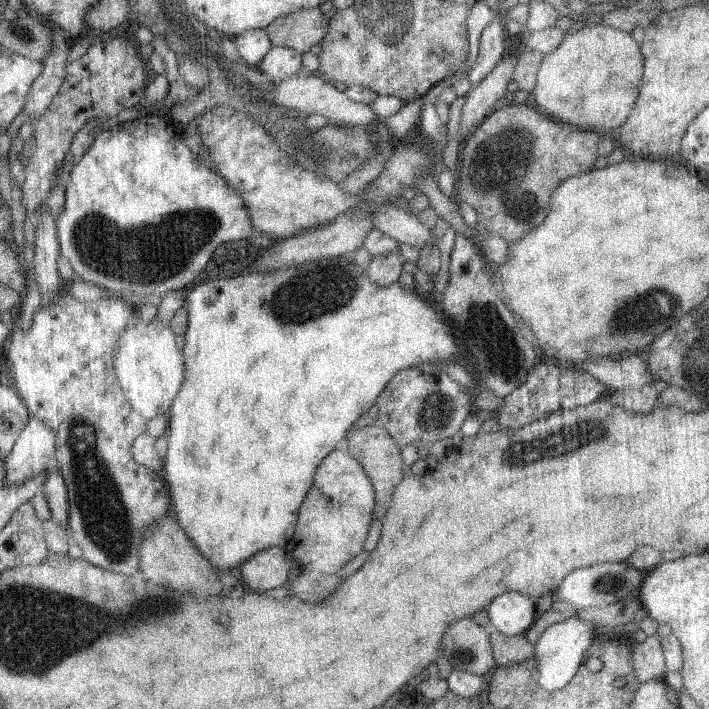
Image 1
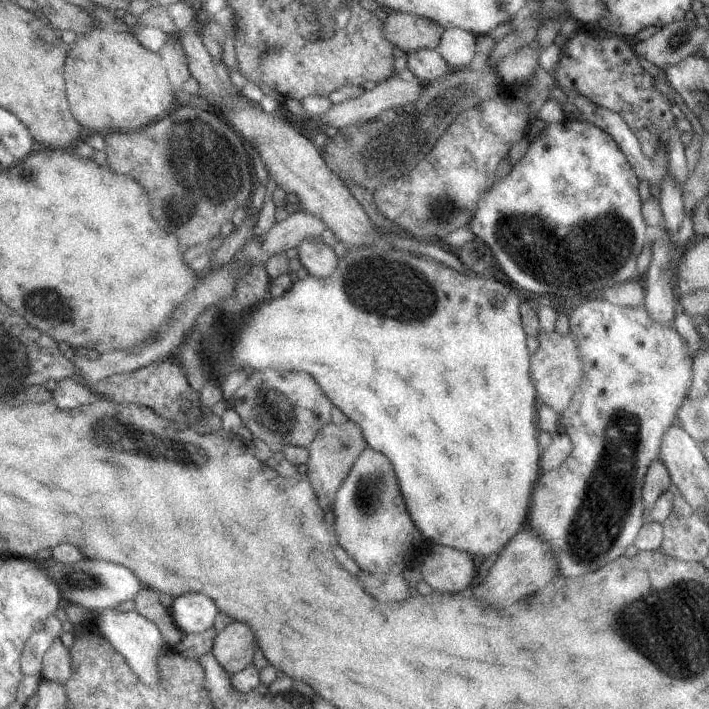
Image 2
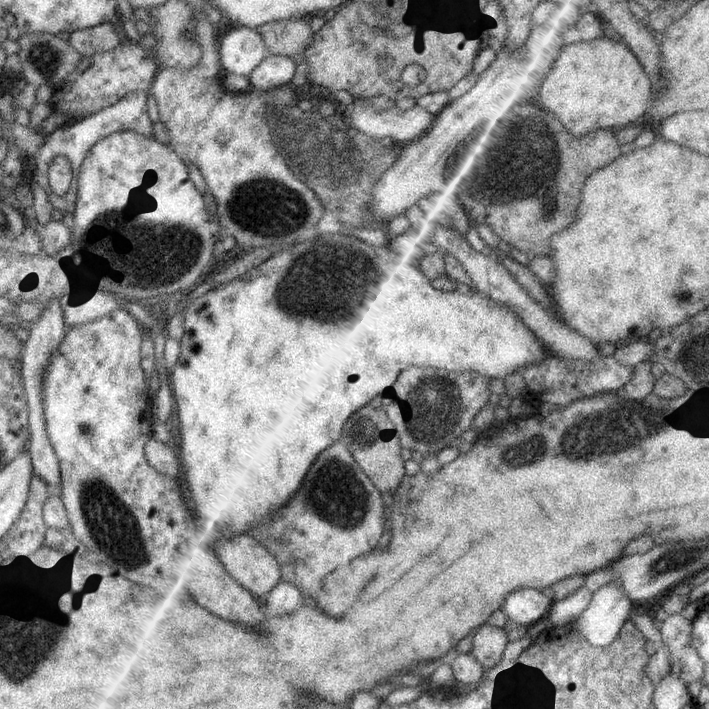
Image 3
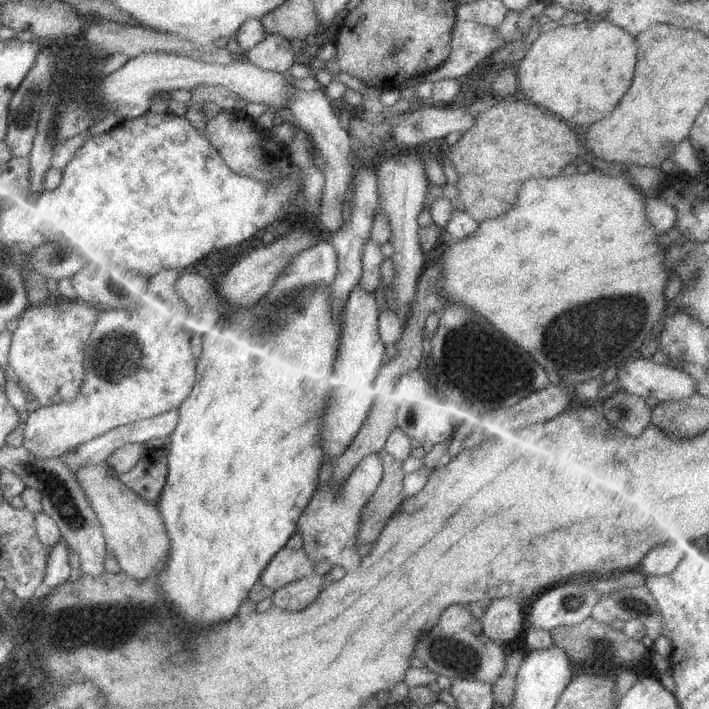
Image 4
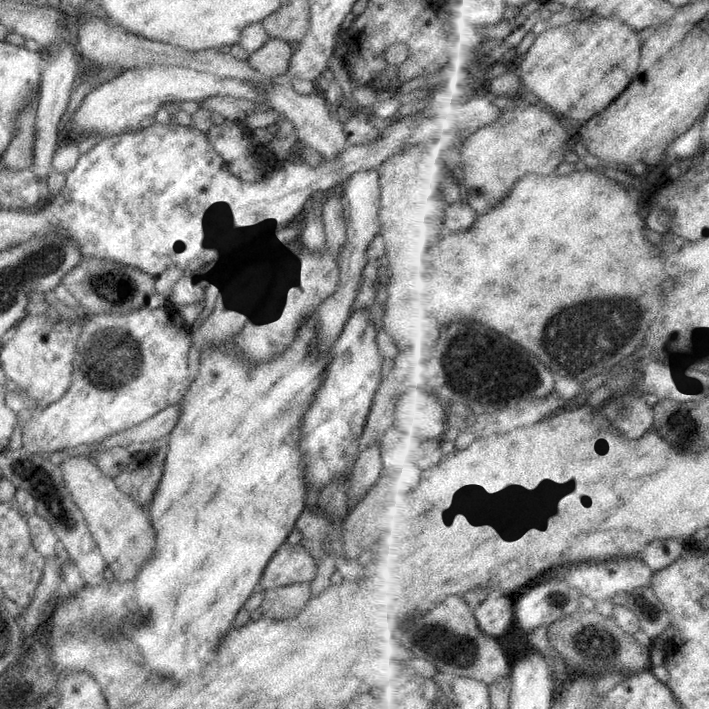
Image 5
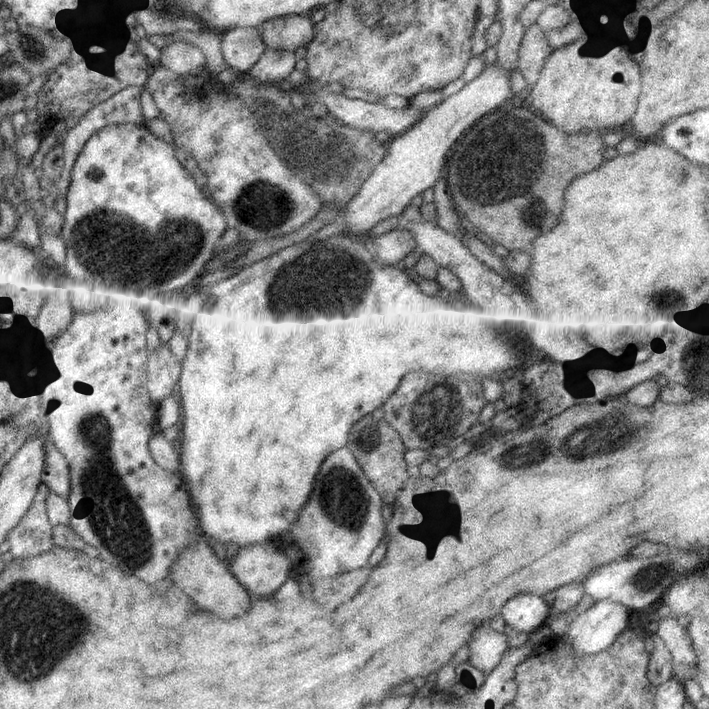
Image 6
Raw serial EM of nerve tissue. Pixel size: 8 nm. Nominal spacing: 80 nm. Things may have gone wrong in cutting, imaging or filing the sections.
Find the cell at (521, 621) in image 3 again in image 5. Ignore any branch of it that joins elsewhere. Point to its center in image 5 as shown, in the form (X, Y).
(495, 618)

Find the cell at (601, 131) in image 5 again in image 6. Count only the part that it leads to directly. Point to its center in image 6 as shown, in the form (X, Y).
(708, 53)

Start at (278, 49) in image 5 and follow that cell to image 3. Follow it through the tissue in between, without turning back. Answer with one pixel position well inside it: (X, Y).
(275, 71)

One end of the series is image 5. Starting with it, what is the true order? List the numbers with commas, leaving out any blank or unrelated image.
5, 4, 1, 2, 6, 3

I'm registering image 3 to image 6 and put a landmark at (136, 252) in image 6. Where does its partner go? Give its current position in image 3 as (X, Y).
(140, 256)

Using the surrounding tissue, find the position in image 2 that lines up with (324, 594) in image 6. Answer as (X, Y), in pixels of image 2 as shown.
(390, 593)

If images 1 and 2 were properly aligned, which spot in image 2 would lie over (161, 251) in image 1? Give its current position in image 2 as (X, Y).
(547, 251)

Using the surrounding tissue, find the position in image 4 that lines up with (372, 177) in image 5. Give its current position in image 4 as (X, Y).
(369, 170)

